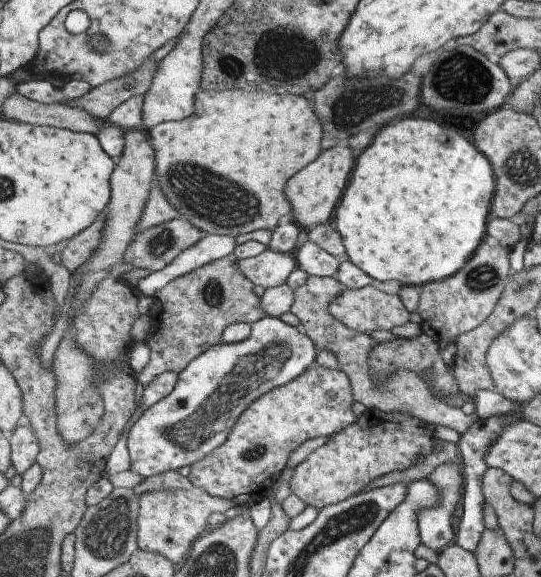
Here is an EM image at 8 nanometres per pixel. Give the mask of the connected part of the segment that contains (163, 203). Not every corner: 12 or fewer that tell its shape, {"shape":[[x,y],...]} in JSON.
{"shape":[[153,180],[137,234],[180,218],[181,214]]}

